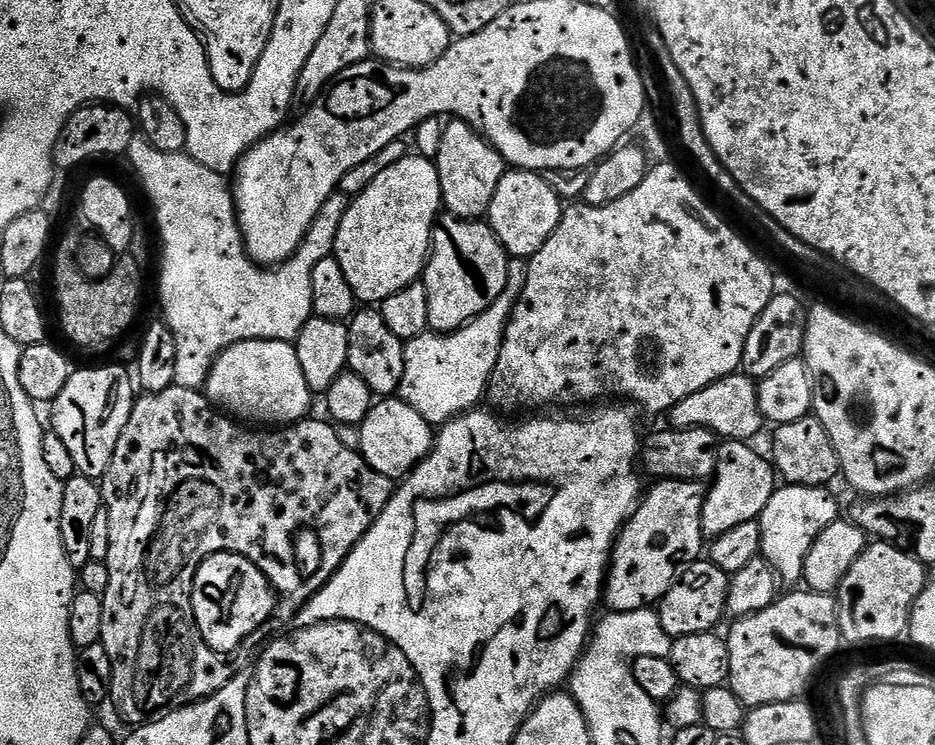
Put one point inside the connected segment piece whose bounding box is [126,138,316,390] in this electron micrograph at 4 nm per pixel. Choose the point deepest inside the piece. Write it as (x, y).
(213, 295)

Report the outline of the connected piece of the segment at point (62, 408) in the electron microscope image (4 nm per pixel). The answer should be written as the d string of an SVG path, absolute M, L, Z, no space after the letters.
M84 368L73 371L56 399L51 401L51 431L62 438L66 450L74 457L77 473L99 481L108 471L118 446L118 438L132 413L134 380L124 368Z

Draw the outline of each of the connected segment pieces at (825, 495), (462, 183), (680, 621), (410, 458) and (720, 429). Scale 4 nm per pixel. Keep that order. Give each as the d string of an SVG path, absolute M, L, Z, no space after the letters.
M785 483L777 487L776 493L766 502L766 510L762 510L758 521L762 530L760 551L769 566L776 571L779 583L796 586L803 581L806 554L810 554L810 546L841 515L834 497L828 493L827 487L798 486Z
M452 118L445 123L442 147L434 163L440 179L443 207L461 220L487 217L490 202L494 202L494 190L498 190L498 182L502 182L506 171L506 162L500 157L500 151L488 143L471 124Z
M701 558L680 575L676 585L660 599L660 628L668 638L713 631L728 611L729 573L722 571L711 559Z
M384 398L373 403L370 414L366 414L366 418L358 427L362 438L360 455L380 476L389 476L394 482L413 472L432 452L434 443L433 425L428 424L426 418L422 418L422 414L418 414L418 410L414 410L414 406L410 406L399 398Z
M733 374L706 386L706 390L698 390L698 394L690 394L690 398L682 398L672 407L670 422L672 428L709 428L725 441L755 441L755 436L763 428L766 421L758 406L757 381L750 376Z

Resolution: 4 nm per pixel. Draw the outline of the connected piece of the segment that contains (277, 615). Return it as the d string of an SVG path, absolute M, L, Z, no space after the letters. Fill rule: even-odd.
M218 550L218 554L210 554L198 566L198 574L192 583L192 609L197 618L207 614L207 604L212 604L216 612L224 612L229 608L229 616L216 616L202 624L200 633L206 643L215 652L229 654L243 640L251 638L255 632L260 632L268 623L282 622L282 600L268 590L262 576L246 562L246 558L238 558L234 550ZM213 603L213 604L212 604ZM240 608L240 613L236 613Z

